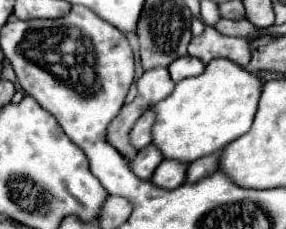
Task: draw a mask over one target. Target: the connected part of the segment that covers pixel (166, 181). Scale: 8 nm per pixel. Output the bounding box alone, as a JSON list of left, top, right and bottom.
[151,159,187,189]

